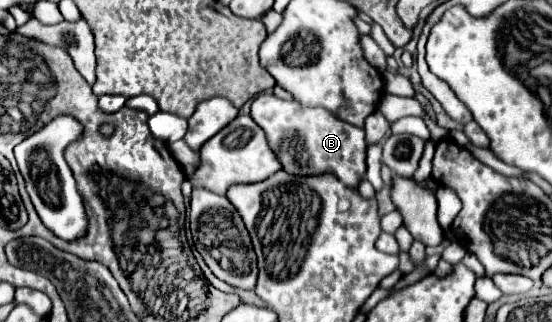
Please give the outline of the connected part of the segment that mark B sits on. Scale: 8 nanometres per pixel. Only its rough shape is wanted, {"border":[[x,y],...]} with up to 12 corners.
{"border":[[260,94],[250,116],[288,174],[356,188],[364,130]]}

